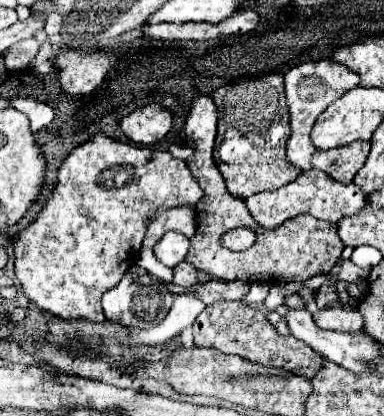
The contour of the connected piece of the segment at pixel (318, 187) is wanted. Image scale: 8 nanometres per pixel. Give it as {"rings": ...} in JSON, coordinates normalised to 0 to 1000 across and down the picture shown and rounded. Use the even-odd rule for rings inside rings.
{"rings":[[[810,406],[799,416],[784,416],[768,435],[747,440],[742,450],[711,454],[711,459],[685,459],[685,464],[664,464],[654,474],[638,478],[659,526],[690,546],[690,550],[711,550],[732,536],[742,536],[747,526],[763,526],[773,517],[815,517],[826,526],[846,526],[862,536],[888,531],[893,522],[914,522],[924,512],[935,512],[951,493],[951,469],[940,464],[940,454],[930,445],[883,445],[878,435],[862,435],[846,416],[831,416],[826,406]]]}

